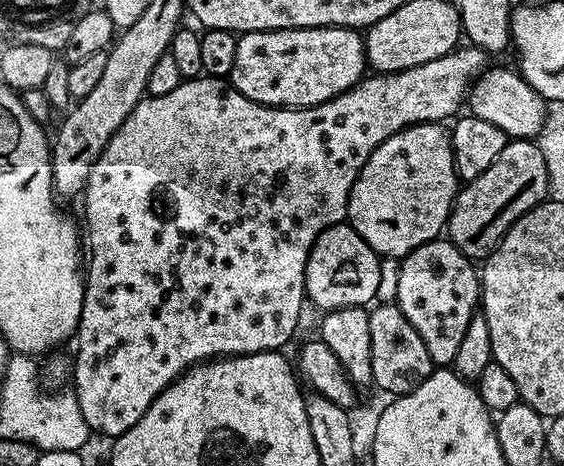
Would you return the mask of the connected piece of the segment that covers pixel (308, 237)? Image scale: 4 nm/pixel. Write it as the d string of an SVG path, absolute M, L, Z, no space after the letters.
M462 45L455 50L449 51L444 57L436 57L436 61L424 61L424 65L416 65L412 69L367 74L355 87L349 87L344 93L340 93L320 105L312 105L311 107L266 107L263 103L257 103L248 97L244 97L244 93L237 91L229 81L222 77L188 79L183 81L176 89L172 89L172 93L144 97L136 105L136 109L132 109L132 113L128 113L124 125L120 125L120 129L116 129L116 133L112 135L108 145L100 153L98 160L92 165L92 173L88 175L84 192L84 200L86 199L86 227L84 223L84 235L88 240L88 266L84 271L86 292L84 293L82 316L78 322L76 332L78 357L74 357L72 361L72 384L74 383L72 394L76 397L76 401L80 405L80 413L84 413L84 421L88 421L91 432L98 434L99 431L102 435L110 435L109 437L123 435L125 431L132 429L132 425L136 425L136 421L140 421L140 417L144 417L148 405L152 405L152 401L156 401L158 394L170 383L173 383L175 379L179 379L182 376L182 372L194 366L195 363L205 363L219 357L247 355L248 353L260 353L261 351L277 351L285 348L285 343L293 337L294 330L298 327L298 318L302 315L302 303L304 304L306 299L306 262L310 256L310 247L316 241L316 237L320 233L324 233L324 229L328 229L332 225L341 223L346 219L346 206L350 200L352 185L356 181L360 169L364 169L368 157L372 157L372 153L385 139L392 137L398 131L403 131L405 127L412 126L413 123L442 123L446 121L446 118L449 120L451 117L457 116L459 114L458 106L461 103L463 106L467 102L470 88L474 86L478 76L487 70L487 67L488 56L485 51L478 47Z

